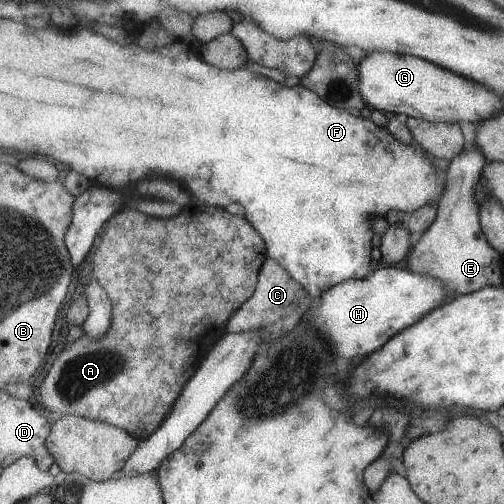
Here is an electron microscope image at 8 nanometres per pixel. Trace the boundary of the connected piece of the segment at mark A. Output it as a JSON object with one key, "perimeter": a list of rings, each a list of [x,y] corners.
{"perimeter":[[[187,206],[187,208],[183,208],[183,212],[179,216],[173,216],[169,220],[159,220],[159,218],[149,218],[147,214],[143,214],[139,210],[125,207],[109,222],[109,228],[107,228],[107,234],[103,238],[103,244],[99,246],[99,250],[95,254],[95,272],[93,272],[93,279],[99,280],[99,284],[107,290],[107,294],[115,302],[113,304],[112,327],[101,338],[85,335],[75,340],[75,342],[71,342],[67,348],[61,351],[39,388],[39,404],[41,407],[61,415],[77,415],[122,428],[140,441],[149,438],[169,416],[169,412],[173,410],[175,402],[179,400],[179,396],[181,396],[181,392],[187,386],[187,382],[201,368],[205,355],[209,354],[209,350],[227,334],[226,325],[228,320],[236,312],[239,312],[243,305],[255,294],[260,272],[268,257],[266,240],[261,236],[260,232],[253,228],[253,224],[247,218],[233,216],[227,210],[223,210],[223,208],[219,208],[217,214],[215,212],[211,214],[211,210],[203,210],[201,212],[201,210],[191,210]]]}

